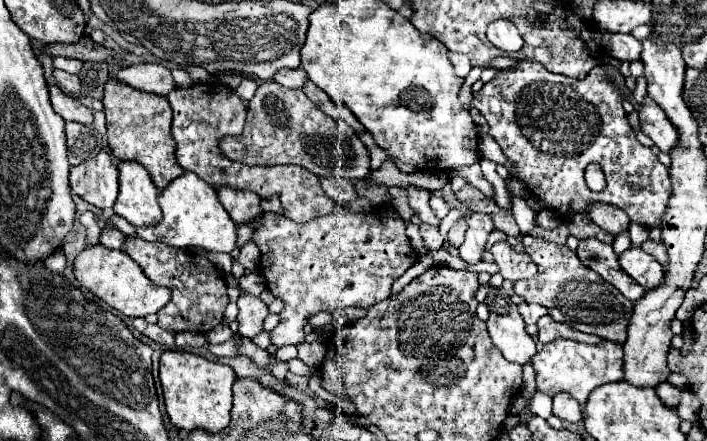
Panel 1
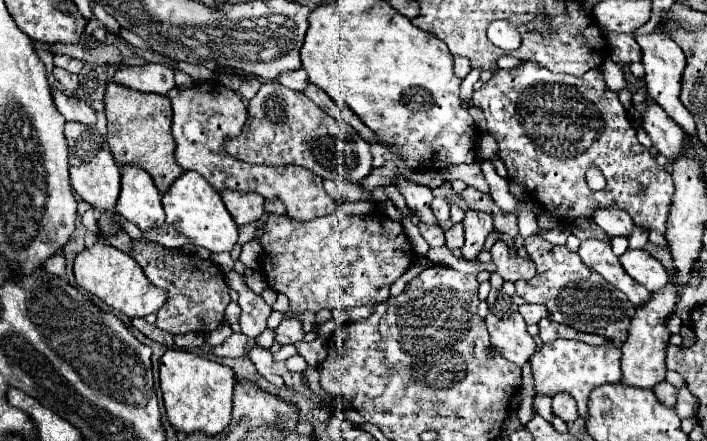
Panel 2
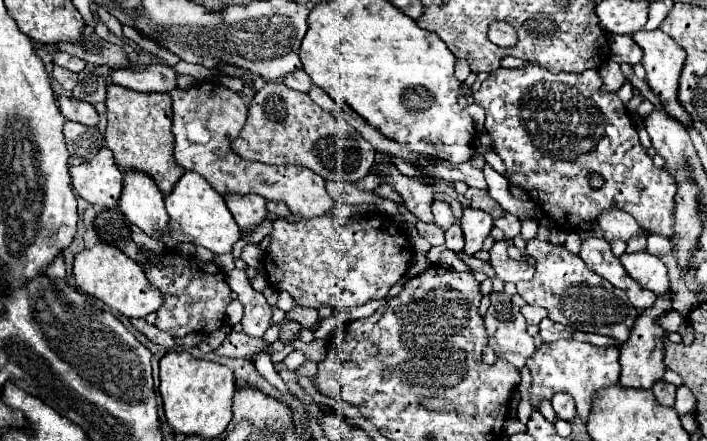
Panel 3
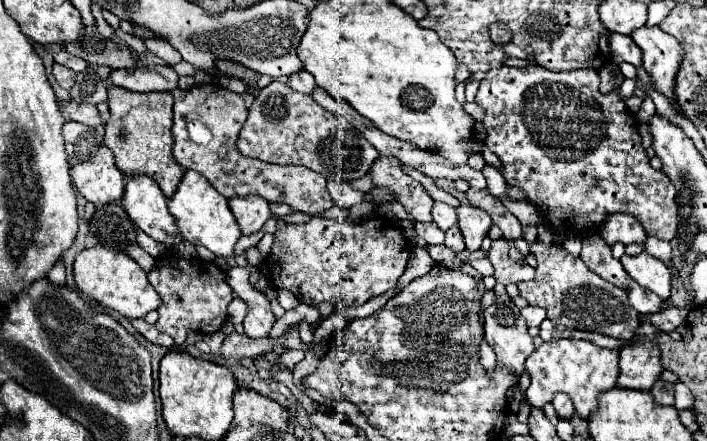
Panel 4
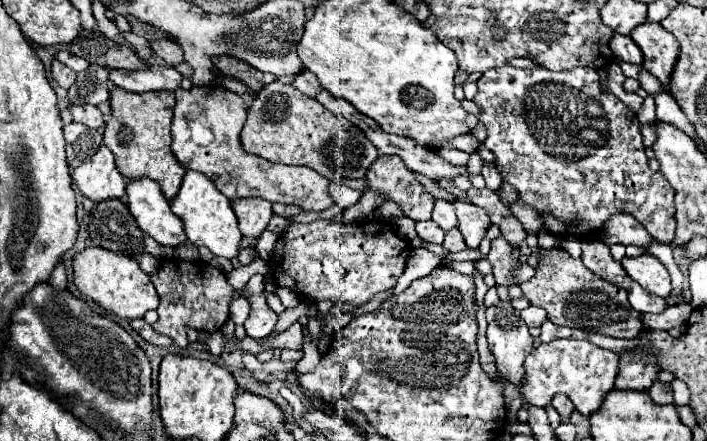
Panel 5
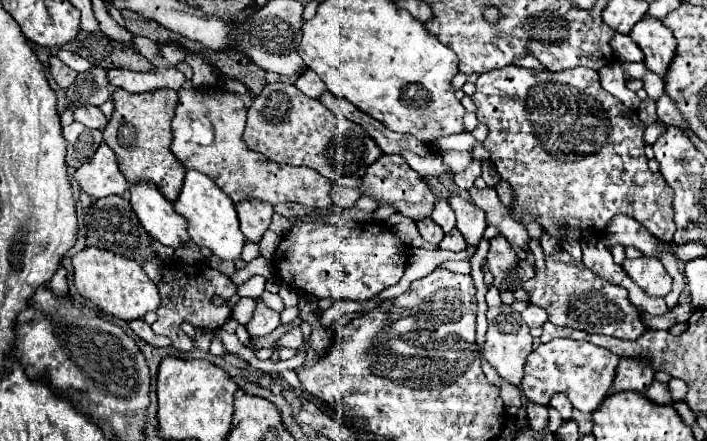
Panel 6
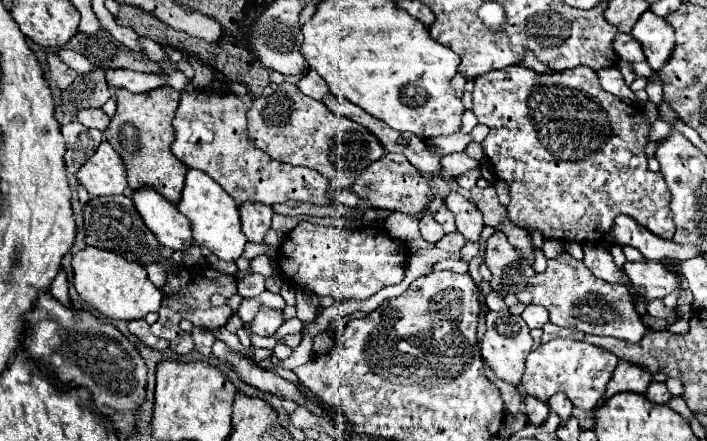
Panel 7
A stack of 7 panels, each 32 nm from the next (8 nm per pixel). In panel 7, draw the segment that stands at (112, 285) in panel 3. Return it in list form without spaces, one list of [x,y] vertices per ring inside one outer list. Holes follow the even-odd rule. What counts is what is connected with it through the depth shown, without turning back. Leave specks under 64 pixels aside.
[[[88,246],[72,256],[72,268],[74,288],[80,298],[112,320],[138,320],[148,312],[158,312],[160,308],[162,292],[148,280],[146,270],[136,262],[128,262],[114,252]]]

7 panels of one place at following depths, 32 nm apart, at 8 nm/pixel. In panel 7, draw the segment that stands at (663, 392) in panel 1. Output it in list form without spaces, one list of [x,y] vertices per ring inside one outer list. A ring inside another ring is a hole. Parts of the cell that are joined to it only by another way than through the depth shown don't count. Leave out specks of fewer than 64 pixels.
[[[652,382],[650,388],[648,388],[648,392],[646,392],[646,398],[652,400],[652,402],[656,402],[656,404],[668,404],[668,400],[672,396],[670,396],[668,388],[662,382]]]

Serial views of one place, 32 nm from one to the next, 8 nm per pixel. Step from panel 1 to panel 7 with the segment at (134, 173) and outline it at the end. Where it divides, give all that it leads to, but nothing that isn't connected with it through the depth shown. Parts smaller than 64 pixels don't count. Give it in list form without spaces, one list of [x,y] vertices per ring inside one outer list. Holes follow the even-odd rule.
[[[144,186],[132,192],[134,208],[140,212],[146,228],[156,236],[162,246],[186,250],[192,246],[190,222],[182,216],[172,202],[168,202],[154,188]]]

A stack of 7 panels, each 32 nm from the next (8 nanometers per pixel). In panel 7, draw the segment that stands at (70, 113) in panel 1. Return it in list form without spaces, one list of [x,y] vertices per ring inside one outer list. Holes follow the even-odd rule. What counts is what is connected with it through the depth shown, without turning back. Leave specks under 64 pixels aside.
[[[88,108],[88,110],[80,110],[76,114],[76,120],[80,124],[84,124],[86,128],[96,128],[96,130],[106,130],[110,118],[100,110],[100,108]]]

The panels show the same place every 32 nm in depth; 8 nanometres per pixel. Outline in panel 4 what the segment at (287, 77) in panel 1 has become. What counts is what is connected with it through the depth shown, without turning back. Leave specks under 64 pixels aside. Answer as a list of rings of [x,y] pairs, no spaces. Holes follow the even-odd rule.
[[[300,70],[300,72],[292,74],[292,76],[288,76],[288,82],[286,82],[286,84],[288,84],[290,88],[302,92],[302,94],[312,94],[312,90],[316,88],[314,76],[308,74],[308,72],[304,72],[304,70]]]

